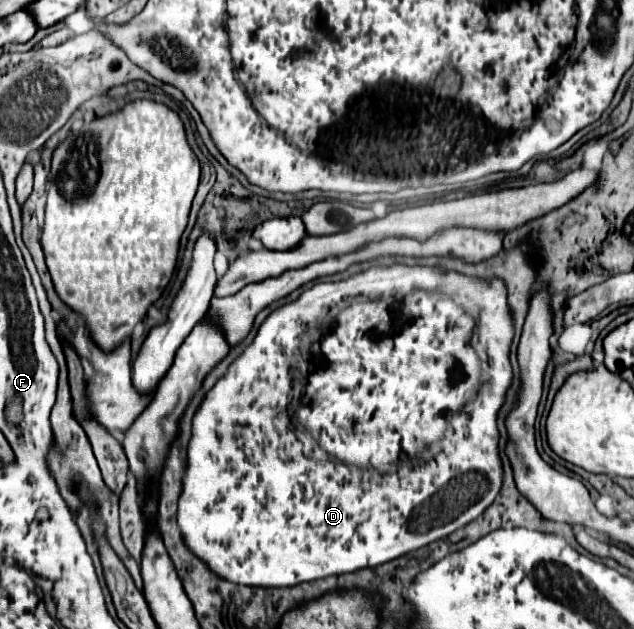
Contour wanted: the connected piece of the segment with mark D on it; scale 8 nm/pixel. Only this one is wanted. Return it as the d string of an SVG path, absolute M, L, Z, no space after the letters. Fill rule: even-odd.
M392 264L382 268L368 268L356 276L350 276L348 280L340 280L336 284L332 282L320 282L314 288L300 294L298 300L288 302L280 308L276 308L260 326L256 338L252 344L238 356L224 376L208 390L204 400L194 412L192 418L192 436L188 442L188 466L182 474L182 494L178 498L178 528L182 534L182 540L186 548L202 560L218 578L232 582L232 584L244 584L254 588L288 588L302 582L312 582L328 576L340 576L348 572L356 572L370 566L386 564L394 558L400 558L408 552L414 552L434 540L446 538L458 528L466 526L468 522L474 522L482 512L492 506L494 498L502 490L502 460L498 450L498 410L506 402L506 392L512 384L512 368L510 368L510 346L514 337L514 318L508 304L508 290L506 282L498 276L492 278L478 278L478 276L464 276L460 272L446 272L442 268L428 266L406 266L406 264ZM464 306L476 306L478 315L476 322L474 316L464 310ZM307 327L307 334L319 336L308 338L304 344L298 343ZM296 360L308 360L308 376L306 386L302 390L300 402L294 408L292 398L289 396L293 384L296 383L298 370ZM496 392L496 406L492 404L492 394ZM292 410L294 420L298 426L302 426L314 443L306 438L304 430L297 430L292 422ZM432 452L434 456L424 460L424 454ZM400 476L408 476L414 484L412 486L400 486Z

